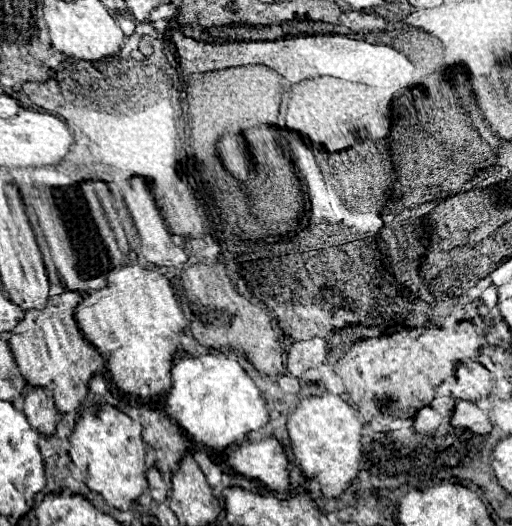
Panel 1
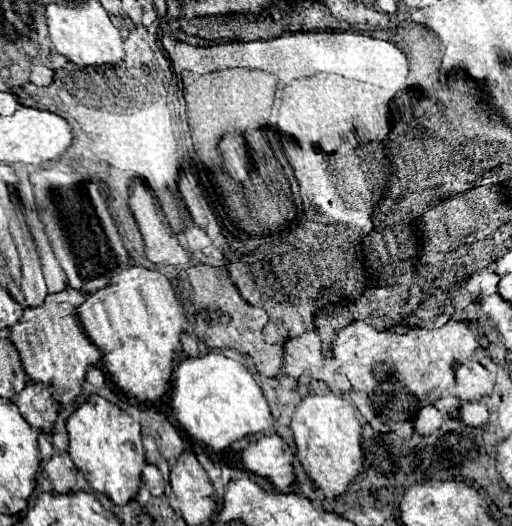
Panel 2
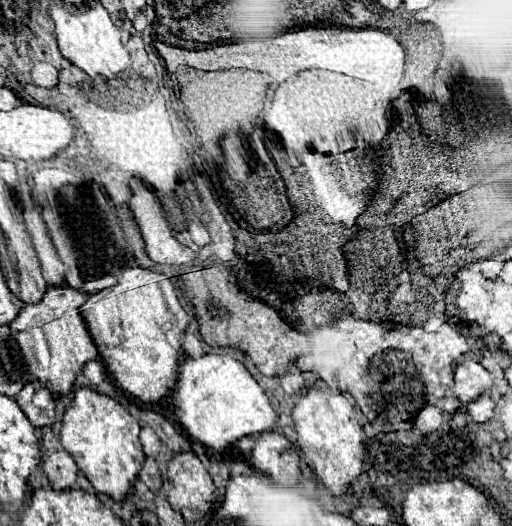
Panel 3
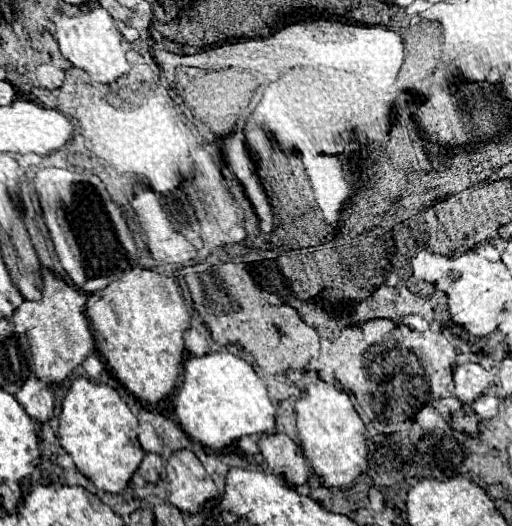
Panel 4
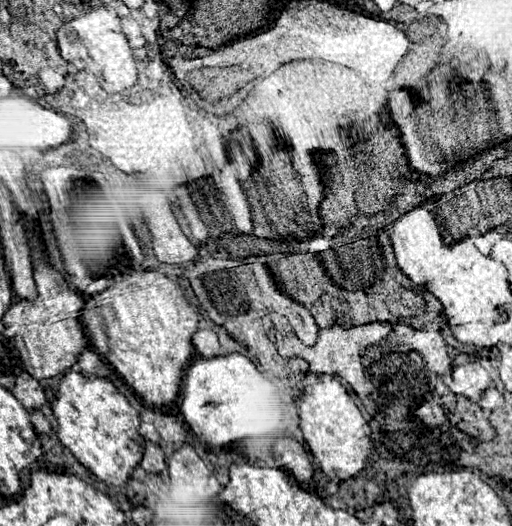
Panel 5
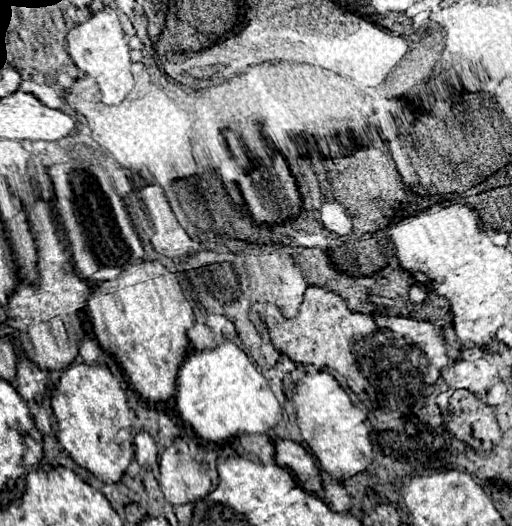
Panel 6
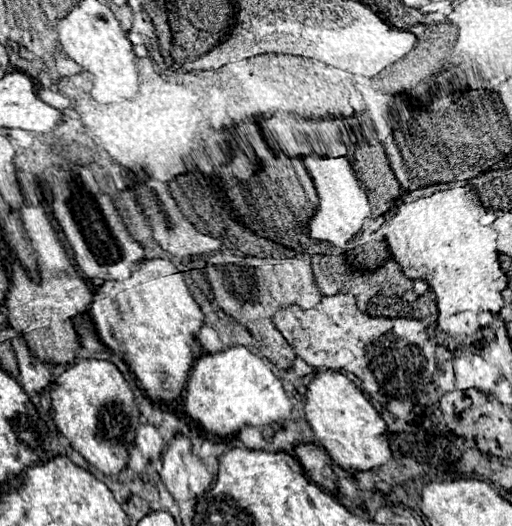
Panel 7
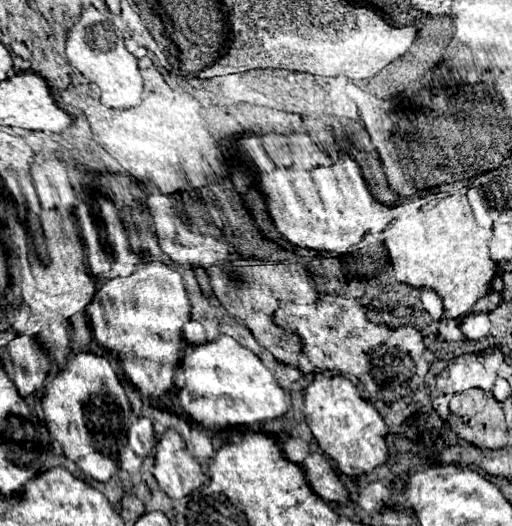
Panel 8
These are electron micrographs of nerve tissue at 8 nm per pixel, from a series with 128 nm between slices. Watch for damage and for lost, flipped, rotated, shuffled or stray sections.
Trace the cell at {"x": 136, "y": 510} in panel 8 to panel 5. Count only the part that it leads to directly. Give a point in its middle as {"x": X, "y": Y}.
{"x": 142, "y": 516}

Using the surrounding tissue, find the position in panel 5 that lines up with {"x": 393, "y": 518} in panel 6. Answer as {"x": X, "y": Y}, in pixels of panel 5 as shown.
{"x": 396, "y": 515}

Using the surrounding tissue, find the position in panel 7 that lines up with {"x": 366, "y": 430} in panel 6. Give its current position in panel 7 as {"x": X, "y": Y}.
{"x": 375, "y": 429}

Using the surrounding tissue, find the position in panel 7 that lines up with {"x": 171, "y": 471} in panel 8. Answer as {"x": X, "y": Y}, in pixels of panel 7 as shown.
{"x": 176, "y": 470}

